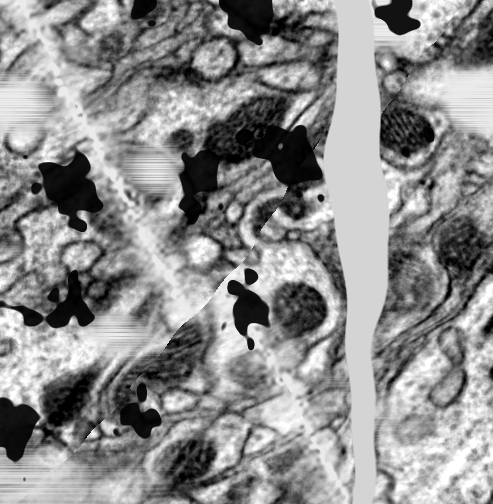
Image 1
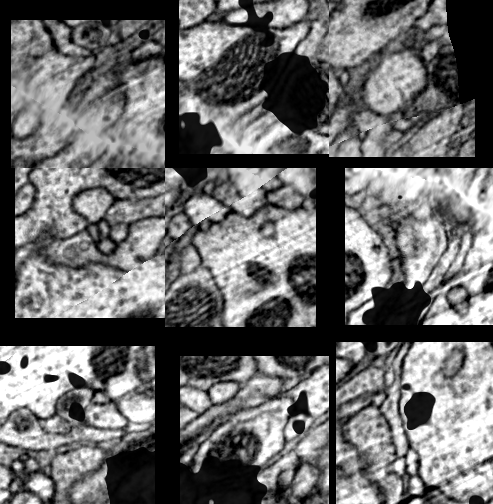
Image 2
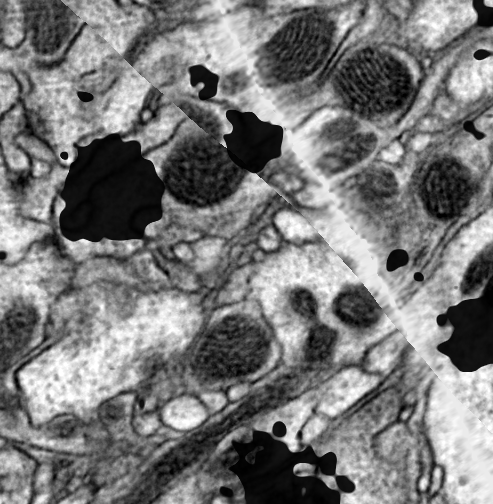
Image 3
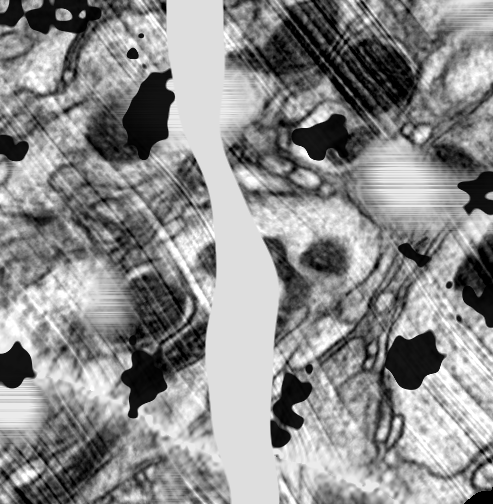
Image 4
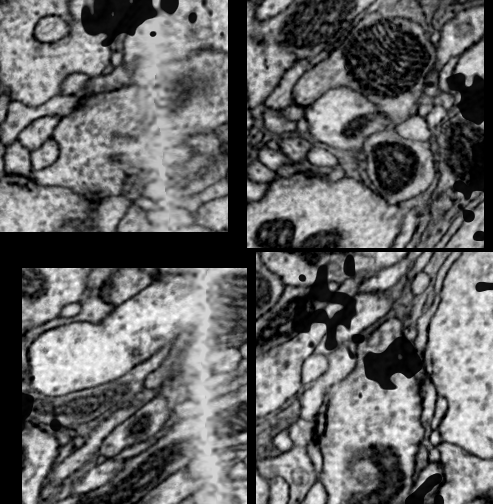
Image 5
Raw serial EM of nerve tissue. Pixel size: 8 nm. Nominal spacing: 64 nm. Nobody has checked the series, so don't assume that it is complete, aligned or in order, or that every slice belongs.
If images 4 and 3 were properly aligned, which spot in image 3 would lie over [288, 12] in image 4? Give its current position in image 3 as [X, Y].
[286, 18]

